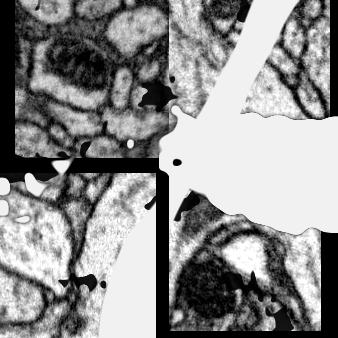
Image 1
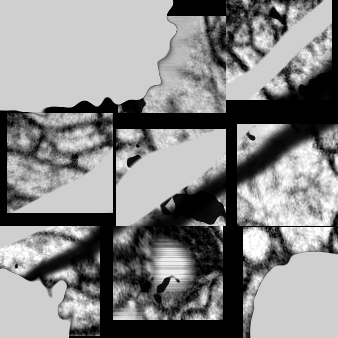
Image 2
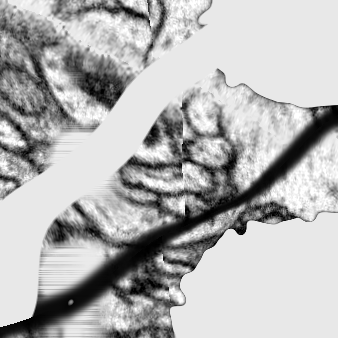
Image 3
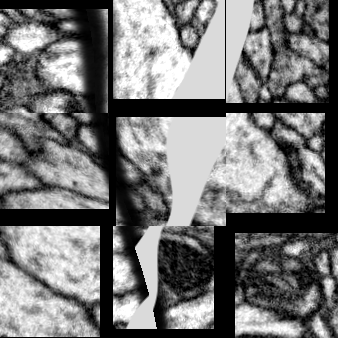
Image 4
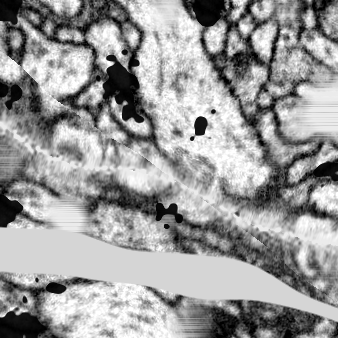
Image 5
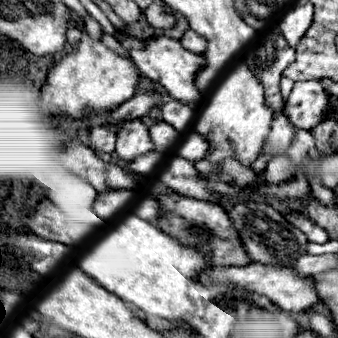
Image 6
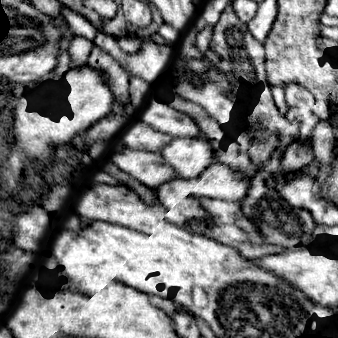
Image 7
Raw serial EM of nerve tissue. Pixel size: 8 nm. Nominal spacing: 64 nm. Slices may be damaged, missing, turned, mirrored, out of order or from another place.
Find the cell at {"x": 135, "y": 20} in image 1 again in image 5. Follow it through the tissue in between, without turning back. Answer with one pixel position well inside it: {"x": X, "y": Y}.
{"x": 51, "y": 73}

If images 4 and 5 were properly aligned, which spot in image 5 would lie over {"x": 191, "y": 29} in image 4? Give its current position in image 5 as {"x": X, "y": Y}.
{"x": 226, "y": 47}

